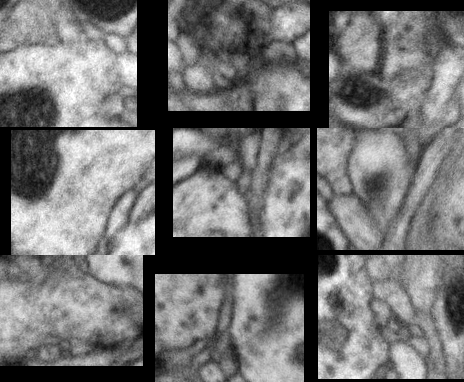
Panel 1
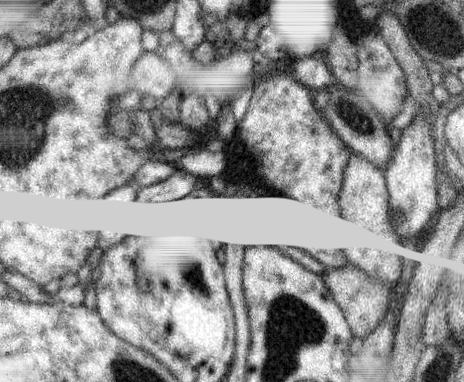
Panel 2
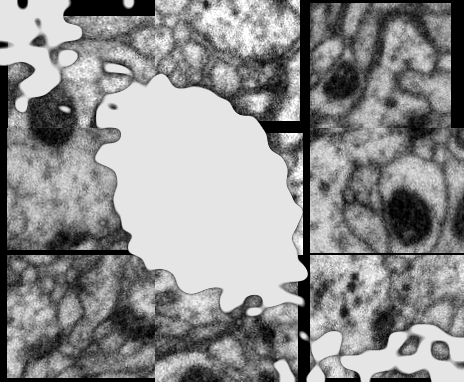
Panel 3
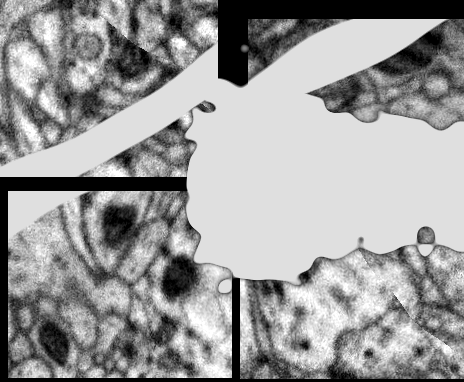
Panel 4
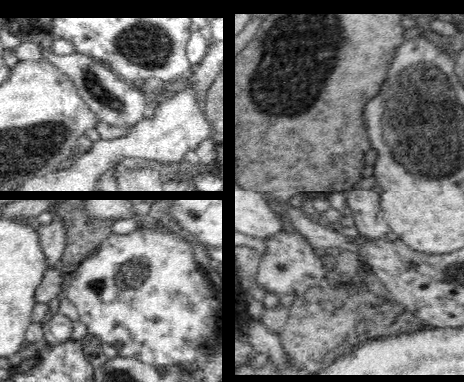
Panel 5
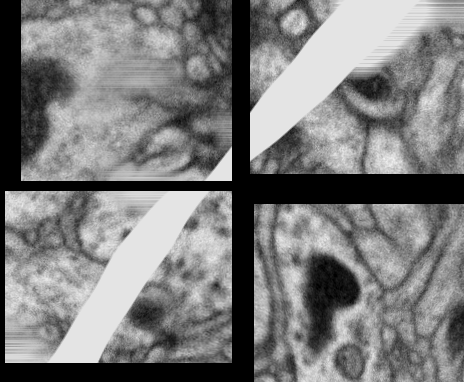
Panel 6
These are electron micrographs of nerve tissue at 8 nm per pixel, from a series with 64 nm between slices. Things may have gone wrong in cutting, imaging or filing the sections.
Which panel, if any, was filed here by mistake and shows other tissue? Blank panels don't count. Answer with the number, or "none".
5

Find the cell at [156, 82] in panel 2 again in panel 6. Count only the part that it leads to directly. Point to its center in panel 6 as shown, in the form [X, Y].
[160, 43]

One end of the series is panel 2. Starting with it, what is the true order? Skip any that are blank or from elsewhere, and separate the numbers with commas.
2, 6, 1, 4, 3

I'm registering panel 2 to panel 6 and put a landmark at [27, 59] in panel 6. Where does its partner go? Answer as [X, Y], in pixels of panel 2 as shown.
[46, 78]

